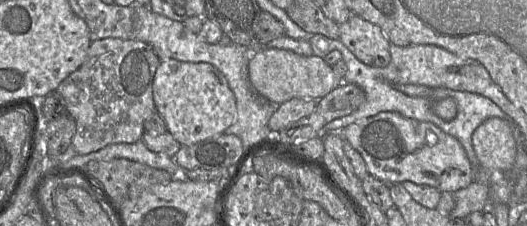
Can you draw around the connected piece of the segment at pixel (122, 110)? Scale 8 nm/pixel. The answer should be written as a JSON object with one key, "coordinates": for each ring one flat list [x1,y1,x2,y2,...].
{"coordinates":[[105,38,92,41,82,65,56,88,64,100,67,112,76,123,76,132,71,146,79,155,87,155,110,144,135,143,144,134,145,121,156,111,152,85,161,60,147,43,120,38]]}

